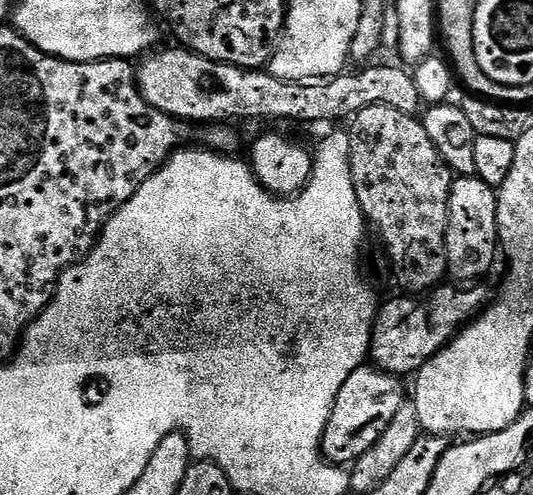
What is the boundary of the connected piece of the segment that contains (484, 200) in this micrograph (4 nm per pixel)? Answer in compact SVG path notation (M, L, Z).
M459 176L452 181L449 192L449 220L447 221L447 235L445 236L447 249L447 272L456 283L475 284L491 270L495 262L495 253L501 250L499 241L499 195L496 187L485 184L485 180L474 176Z

